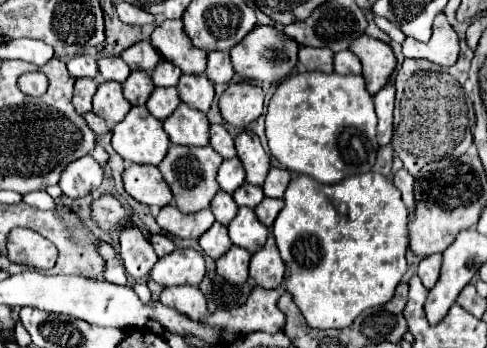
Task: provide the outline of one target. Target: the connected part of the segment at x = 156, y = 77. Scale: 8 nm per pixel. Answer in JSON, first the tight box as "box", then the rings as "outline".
{"box":[152,60,182,86],"outline":[[[162,60],[162,62],[158,62],[158,66],[154,68],[152,82],[154,82],[154,86],[176,86],[180,74],[182,74],[182,72],[180,72],[172,62]]]}

